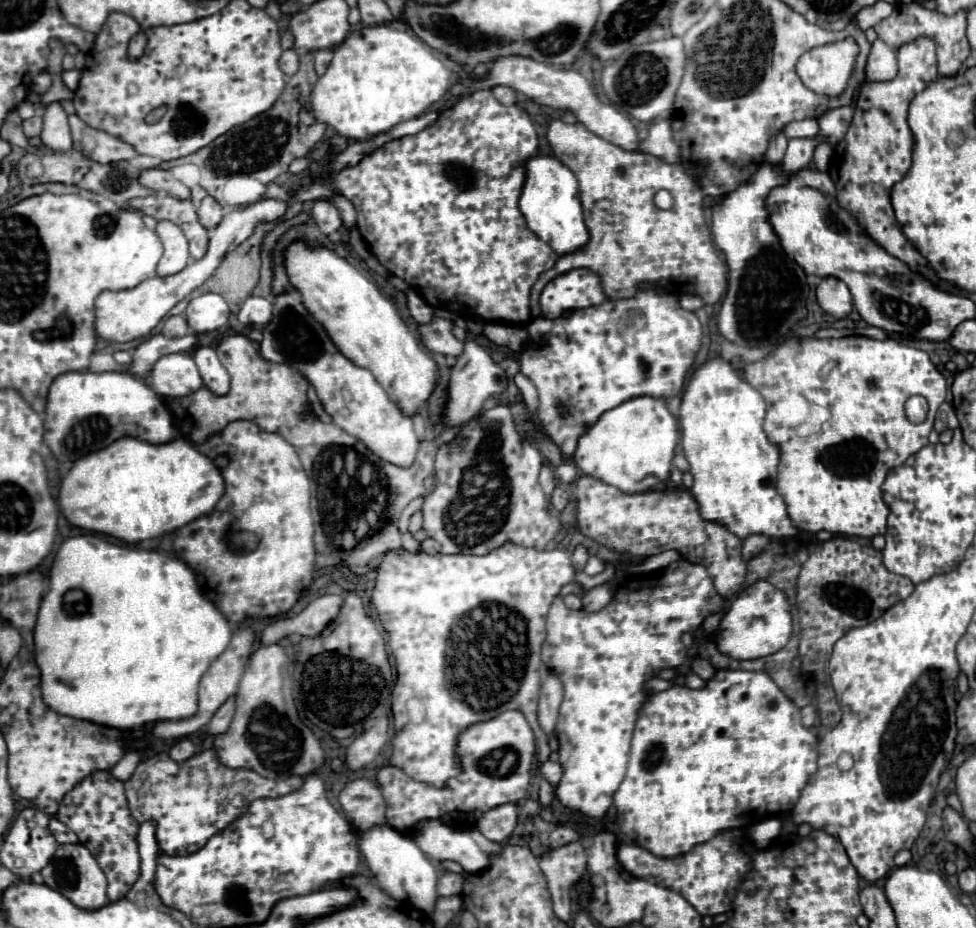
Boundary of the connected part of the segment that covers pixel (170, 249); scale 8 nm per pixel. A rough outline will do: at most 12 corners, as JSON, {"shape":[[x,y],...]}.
{"shape":[[172,221],[156,233],[164,245],[158,275],[182,271],[190,259],[188,239]]}

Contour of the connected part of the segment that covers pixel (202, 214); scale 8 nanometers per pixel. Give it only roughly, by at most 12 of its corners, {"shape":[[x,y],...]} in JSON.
{"shape":[[210,195],[198,207],[200,223],[214,229],[220,223],[222,209]]}

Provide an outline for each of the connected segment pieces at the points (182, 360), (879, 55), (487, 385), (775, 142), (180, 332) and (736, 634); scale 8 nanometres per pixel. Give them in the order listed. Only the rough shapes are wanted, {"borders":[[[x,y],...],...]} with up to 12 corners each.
{"borders":[[[188,353],[166,355],[152,367],[160,397],[186,397],[200,387]],[[880,39],[866,61],[866,83],[898,73],[896,53]],[[466,329],[452,367],[446,423],[470,421],[504,393],[506,371]],[[782,133],[772,137],[766,151],[768,163],[780,163],[788,139]],[[184,315],[170,317],[162,335],[184,337],[190,333]],[[746,587],[718,629],[734,659],[780,651],[792,633],[786,595]]]}

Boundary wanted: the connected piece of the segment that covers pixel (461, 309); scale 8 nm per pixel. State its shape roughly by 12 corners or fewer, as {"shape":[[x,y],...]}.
{"shape":[[492,91],[330,181],[430,307],[530,323],[558,255]]}

